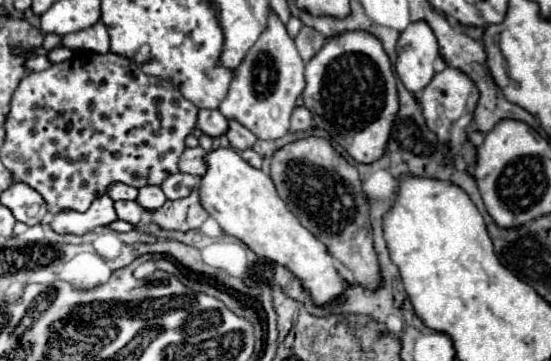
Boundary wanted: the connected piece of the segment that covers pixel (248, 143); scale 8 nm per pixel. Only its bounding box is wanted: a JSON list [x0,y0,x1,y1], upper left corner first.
[226,121,258,151]

